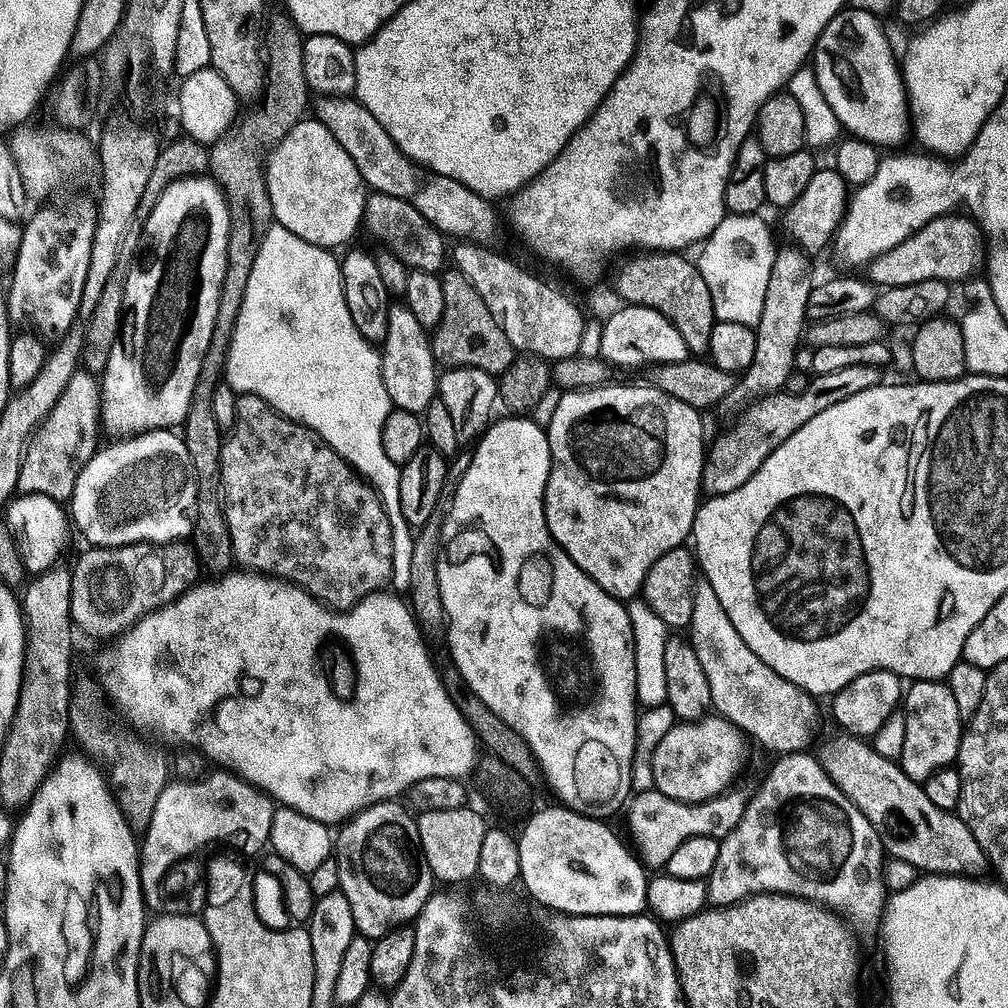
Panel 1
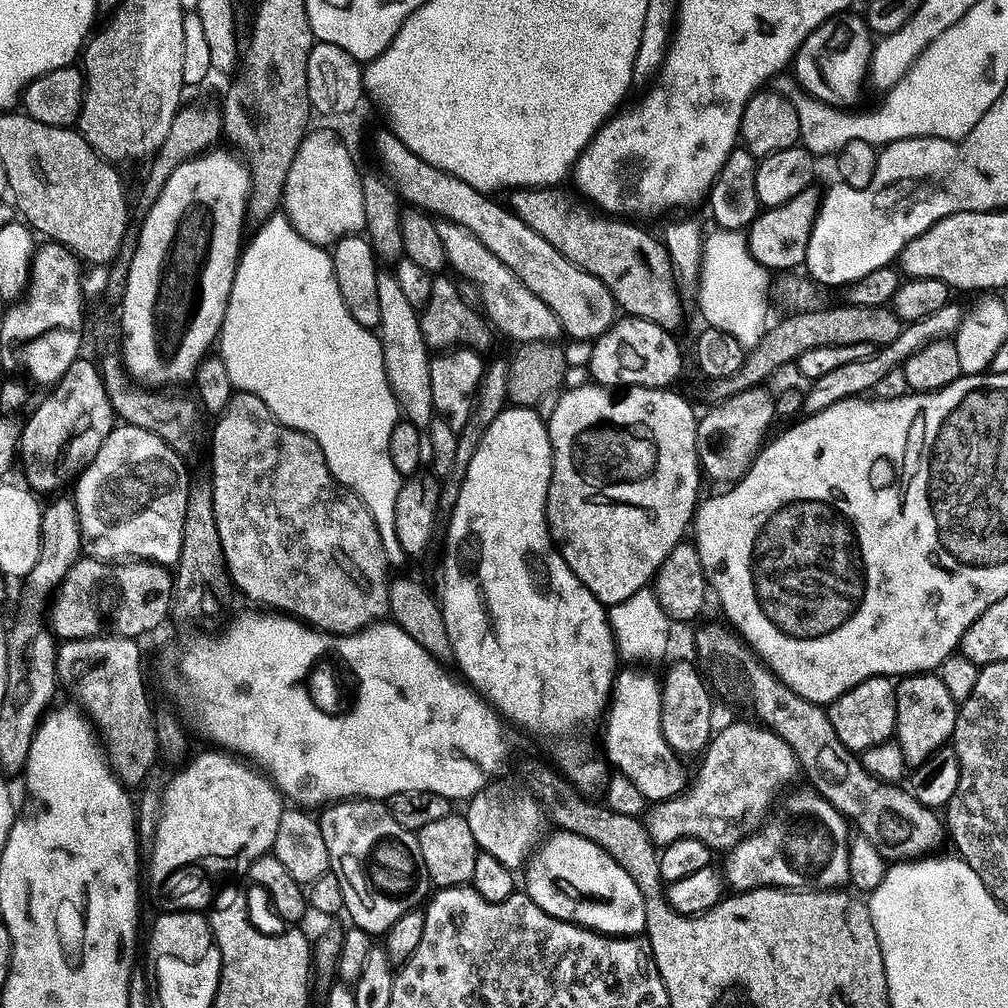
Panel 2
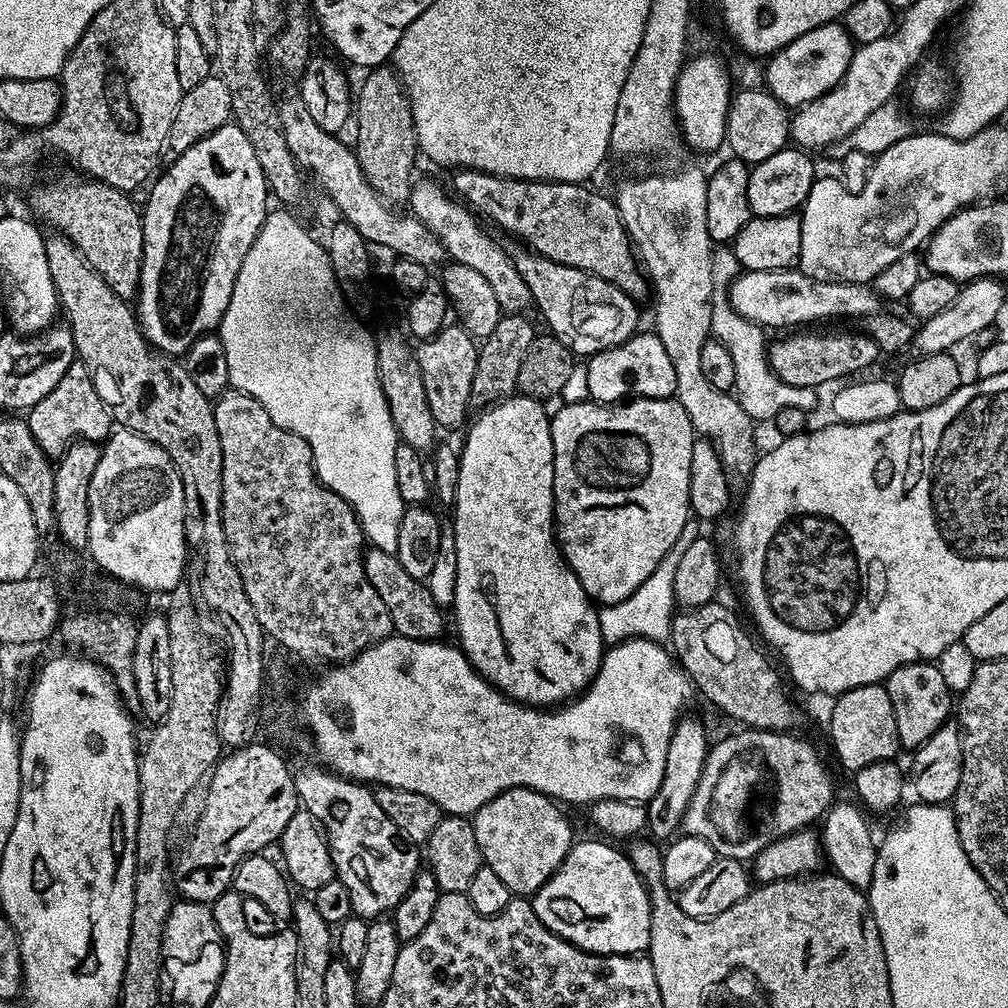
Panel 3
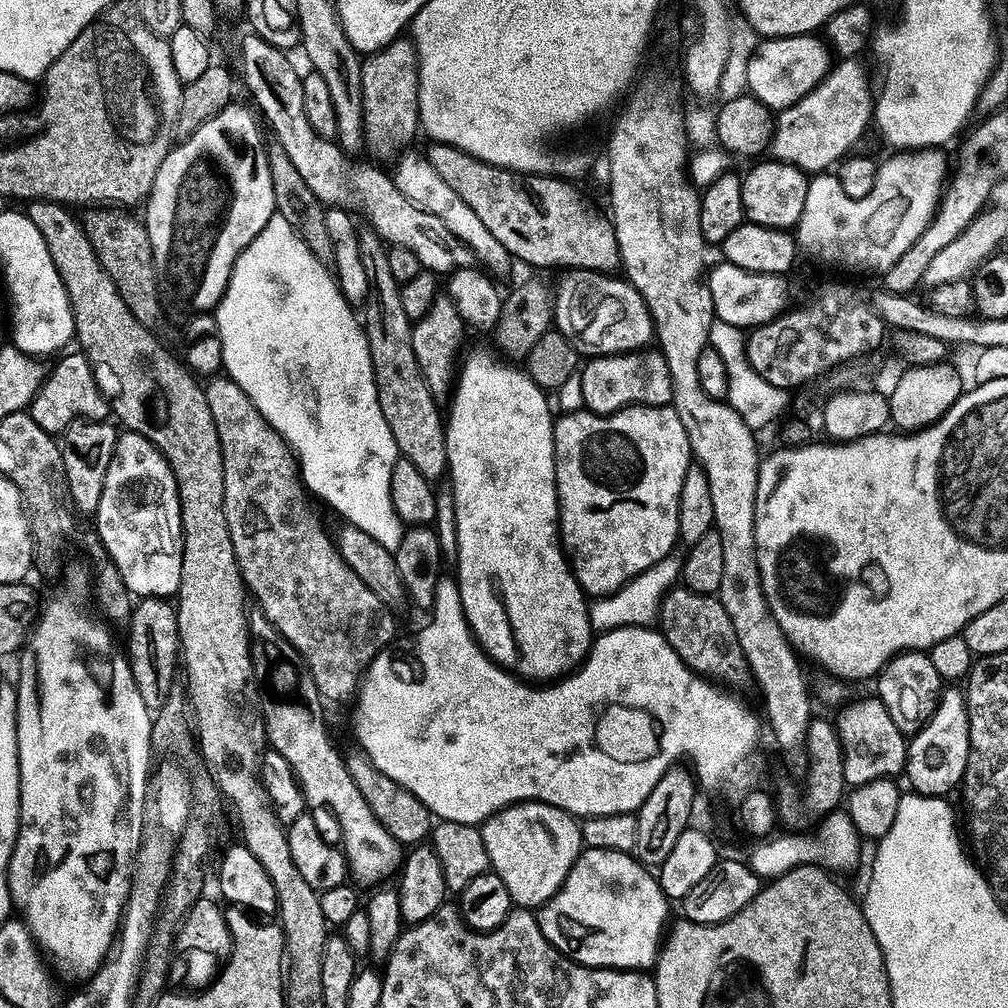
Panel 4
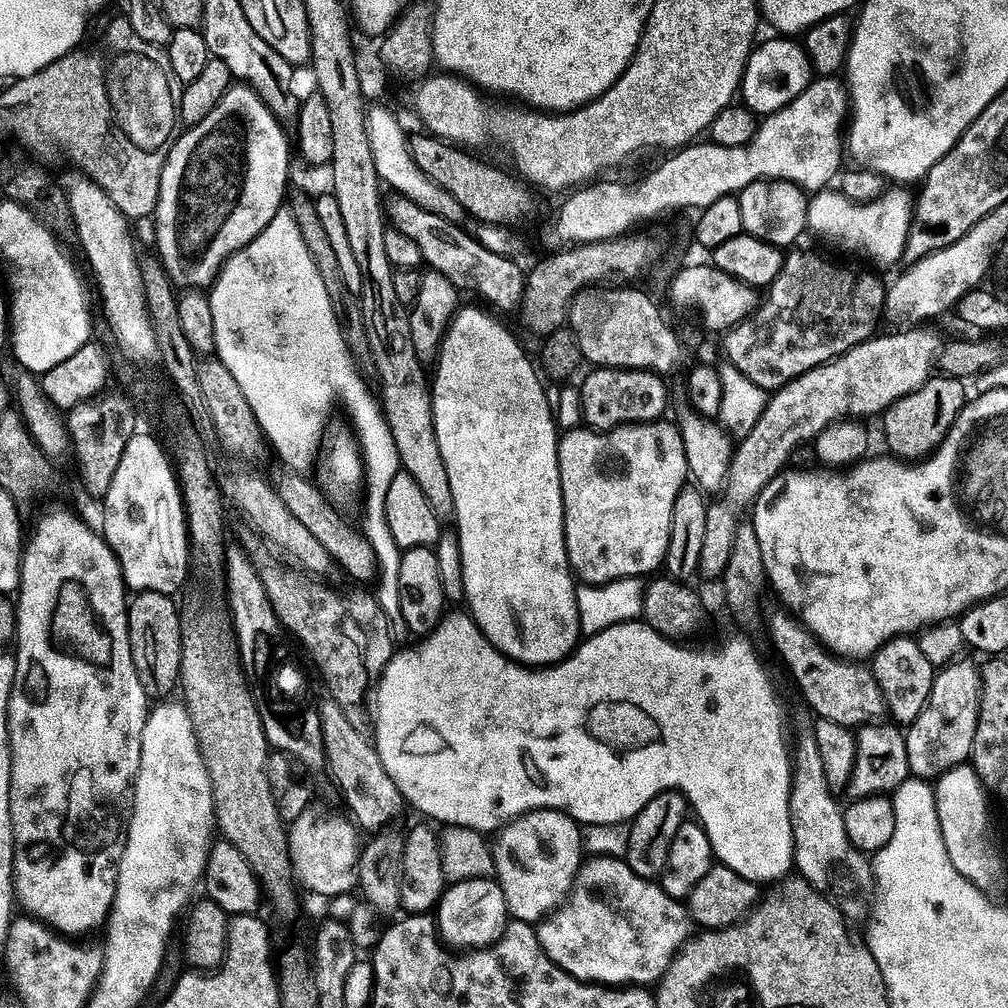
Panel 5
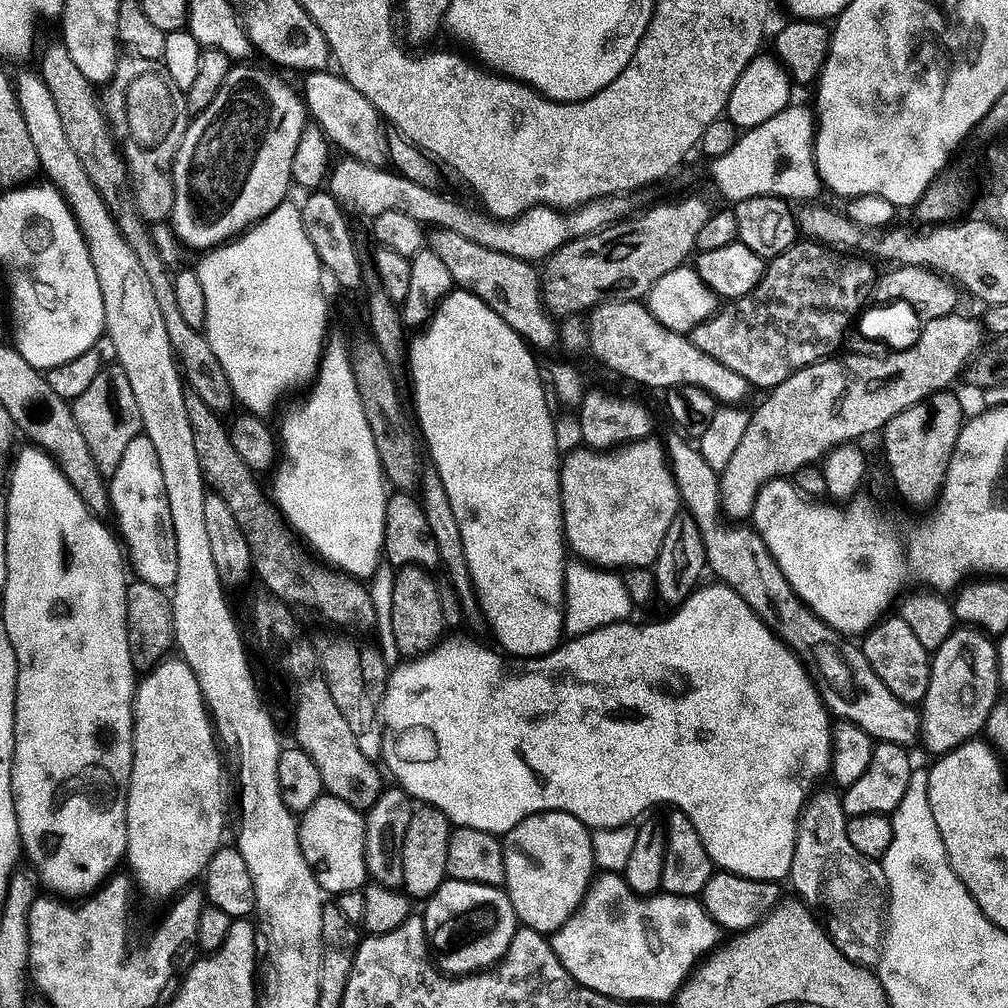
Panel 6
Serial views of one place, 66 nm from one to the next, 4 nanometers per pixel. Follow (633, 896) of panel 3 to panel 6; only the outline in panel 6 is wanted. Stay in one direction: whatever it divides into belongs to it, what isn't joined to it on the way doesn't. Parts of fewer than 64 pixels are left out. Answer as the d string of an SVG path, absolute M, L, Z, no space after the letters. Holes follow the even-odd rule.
M605 872L597 875L592 881L591 888L588 890L588 895L585 897L580 909L573 914L564 926L558 931L553 932L550 936L550 943L554 954L562 962L562 966L566 966L566 970L573 976L582 986L586 986L590 990L594 990L598 994L602 994L611 1000L622 1000L629 1005L632 1004L668 1004L671 1005L673 1001L679 996L681 989L689 983L690 977L700 968L702 961L708 958L721 947L722 930L710 918L710 914L704 908L703 903L699 899L691 896L671 896L667 894L657 894L647 898L638 895L634 889L628 885L627 880L623 875L615 872Z

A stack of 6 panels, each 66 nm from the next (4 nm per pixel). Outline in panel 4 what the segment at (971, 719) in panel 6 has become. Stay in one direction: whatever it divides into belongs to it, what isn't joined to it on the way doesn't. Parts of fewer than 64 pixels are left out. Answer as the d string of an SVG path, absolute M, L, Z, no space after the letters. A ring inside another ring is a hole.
M956 686L945 689L940 697L939 708L931 716L930 722L909 741L905 775L912 786L911 791L917 795L943 799L949 797L949 793L955 789L957 791L964 781L965 772L969 766L970 722L967 695L958 689L960 688Z

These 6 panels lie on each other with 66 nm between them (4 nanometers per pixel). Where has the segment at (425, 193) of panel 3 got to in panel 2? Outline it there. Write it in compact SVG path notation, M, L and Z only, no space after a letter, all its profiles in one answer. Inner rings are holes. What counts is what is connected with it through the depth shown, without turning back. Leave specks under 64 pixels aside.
M439 221L436 225L440 240L445 248L446 261L453 268L471 282L478 291L486 310L485 315L489 323L516 344L559 341L563 335L563 328L557 316L536 294L526 289L519 278L509 267L494 257L482 242L470 234L465 227L448 221Z

